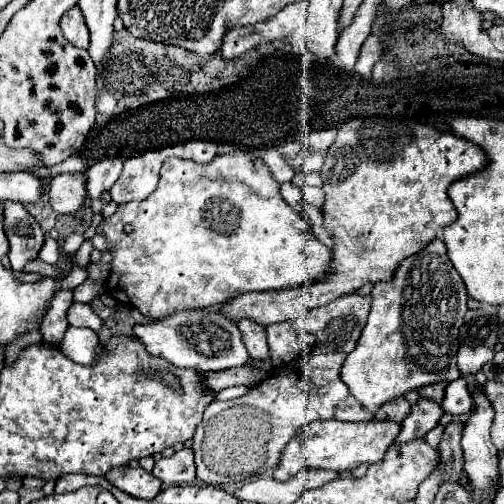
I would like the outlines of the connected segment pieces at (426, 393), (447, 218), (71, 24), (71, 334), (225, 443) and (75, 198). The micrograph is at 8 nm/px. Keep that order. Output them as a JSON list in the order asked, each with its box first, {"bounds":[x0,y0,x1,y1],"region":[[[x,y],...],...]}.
[{"bounds":[405,383,447,405],"region":[[[437,383],[437,385],[427,385],[425,389],[415,389],[413,393],[407,393],[405,399],[415,405],[419,399],[431,399],[435,403],[441,403],[443,401],[443,395],[445,395],[445,385],[447,383]]]},{"bounds":[219,117,487,325],"region":[[[365,117],[365,119],[351,119],[339,127],[339,135],[335,143],[327,149],[325,163],[321,169],[325,203],[321,207],[323,213],[323,227],[333,235],[335,241],[335,257],[345,259],[347,263],[333,263],[333,279],[325,279],[325,289],[313,289],[313,281],[297,289],[285,289],[275,293],[243,293],[219,309],[223,317],[233,323],[241,319],[255,321],[257,325],[271,325],[281,323],[287,319],[299,319],[305,311],[327,305],[329,301],[349,295],[355,289],[363,287],[365,283],[389,281],[397,269],[397,265],[405,259],[427,247],[441,231],[457,219],[457,211],[447,197],[447,187],[465,177],[483,169],[487,163],[485,153],[471,141],[461,139],[453,133],[441,131],[431,125],[421,125],[407,119],[387,119],[387,117]]]},{"bounds":[61,7,89,49],"region":[[[77,7],[69,9],[69,13],[65,13],[61,17],[61,29],[63,29],[65,39],[71,45],[81,47],[81,49],[89,47],[89,31],[87,31],[85,19],[81,17],[81,9],[77,9]]]},{"bounds":[59,327,101,367],"region":[[[69,327],[59,349],[71,361],[77,361],[79,365],[89,367],[97,361],[99,353],[101,353],[101,343],[99,343],[99,337],[93,335],[91,329]]]},{"bounds":[193,345,349,485],"region":[[[317,345],[303,363],[289,363],[277,367],[271,377],[249,387],[249,391],[243,397],[233,401],[213,401],[205,409],[203,419],[193,435],[197,479],[207,485],[227,485],[231,483],[231,479],[233,483],[239,483],[273,469],[279,463],[283,447],[297,433],[299,427],[305,427],[307,423],[317,419],[333,419],[337,405],[345,401],[345,397],[349,395],[347,385],[339,377],[343,361],[345,353]]]},{"bounds":[49,173,87,213],"region":[[[61,173],[49,185],[49,203],[57,213],[77,213],[87,197],[87,177],[83,173]]]}]

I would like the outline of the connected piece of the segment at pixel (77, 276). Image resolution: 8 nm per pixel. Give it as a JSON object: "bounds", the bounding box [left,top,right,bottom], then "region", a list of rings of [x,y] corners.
{"bounds":[61,265,87,289],"region":[[[75,265],[61,282],[62,289],[74,289],[87,278],[86,268]]]}

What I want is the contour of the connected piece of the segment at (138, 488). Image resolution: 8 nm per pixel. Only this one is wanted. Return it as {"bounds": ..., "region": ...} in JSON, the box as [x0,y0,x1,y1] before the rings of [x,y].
{"bounds":[105,465,161,499],"region":[[[129,465],[113,467],[111,471],[107,471],[105,477],[117,489],[139,499],[153,499],[161,491],[161,481],[153,473],[141,467],[135,467],[135,469]]]}

